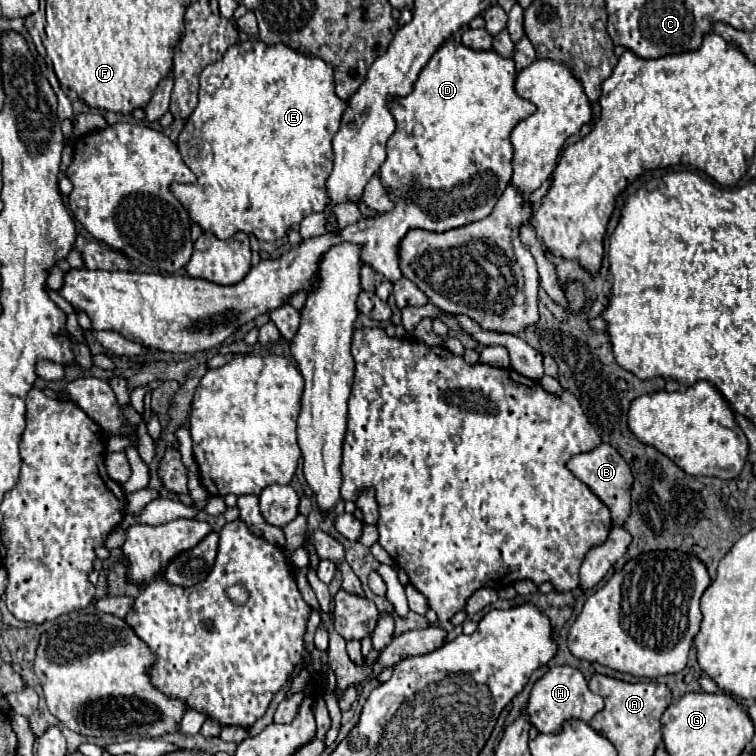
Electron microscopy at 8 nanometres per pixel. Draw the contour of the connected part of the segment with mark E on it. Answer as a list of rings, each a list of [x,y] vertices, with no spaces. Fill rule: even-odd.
[[[261,39],[237,43],[201,73],[199,103],[177,141],[183,161],[197,175],[197,181],[193,185],[173,185],[171,191],[187,207],[191,219],[219,239],[229,239],[237,231],[251,233],[261,241],[281,239],[303,217],[321,213],[329,205],[325,183],[335,159],[331,139],[339,131],[347,107],[349,101],[335,95],[333,67],[323,59],[303,55],[283,43],[265,45]],[[213,77],[219,79],[219,85],[211,83]]]

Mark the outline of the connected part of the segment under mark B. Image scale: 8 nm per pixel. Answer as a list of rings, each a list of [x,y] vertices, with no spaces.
[[[609,443],[599,445],[595,451],[589,453],[581,453],[575,455],[569,463],[567,463],[569,471],[579,477],[583,483],[587,483],[587,487],[591,487],[591,491],[609,507],[613,523],[615,525],[623,525],[629,519],[629,511],[631,511],[631,487],[633,487],[633,473],[627,465],[627,461],[619,455],[619,451],[615,447],[611,447]]]

